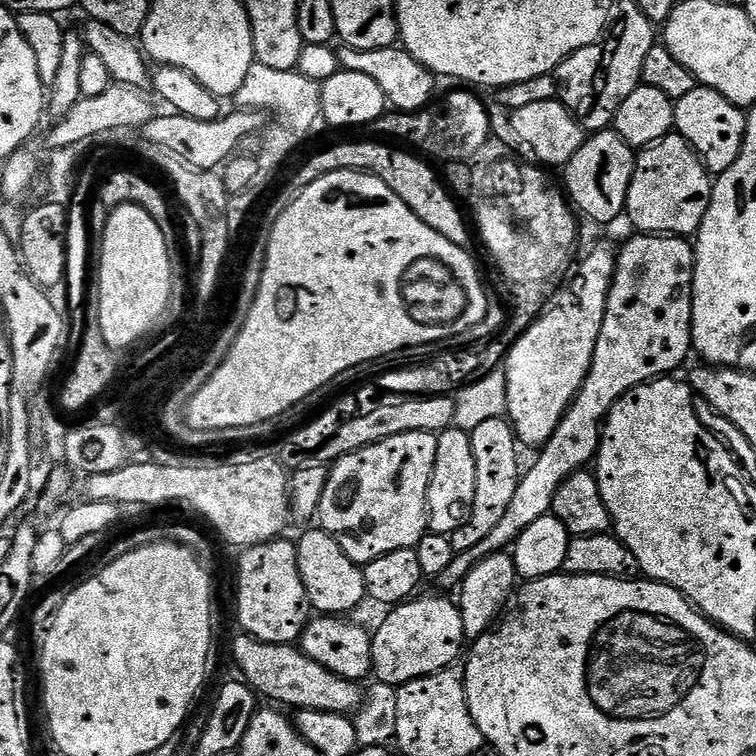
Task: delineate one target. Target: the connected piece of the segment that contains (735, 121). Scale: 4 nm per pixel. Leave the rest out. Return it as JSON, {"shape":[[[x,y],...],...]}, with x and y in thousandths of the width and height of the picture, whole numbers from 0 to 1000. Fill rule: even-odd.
{"shape":[[[922,114],[907,124],[907,130],[893,134],[893,173],[903,180],[911,196],[931,213],[938,229],[951,230],[966,225],[978,209],[984,192],[984,179],[989,176],[989,156],[985,144],[967,138],[960,128],[943,116]]]}

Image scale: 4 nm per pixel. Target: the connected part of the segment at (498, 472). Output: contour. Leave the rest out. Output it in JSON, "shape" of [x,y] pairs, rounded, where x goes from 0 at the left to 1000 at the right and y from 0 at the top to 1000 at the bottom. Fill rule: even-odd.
{"shape":[[[667,550],[634,560],[622,575],[632,643],[627,643],[627,669],[622,685],[597,708],[598,721],[606,733],[616,728],[627,728],[627,722],[640,716],[651,705],[653,696],[664,690],[664,684],[669,681],[669,675],[680,660],[680,651],[685,648],[690,628],[690,614],[688,619],[690,593],[683,581],[683,570]]]}

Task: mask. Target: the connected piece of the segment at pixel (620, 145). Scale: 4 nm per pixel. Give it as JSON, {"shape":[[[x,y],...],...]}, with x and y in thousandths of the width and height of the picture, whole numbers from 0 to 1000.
{"shape":[[[815,173],[782,176],[765,198],[765,204],[759,204],[759,209],[754,209],[754,214],[745,224],[745,247],[755,269],[769,282],[780,284],[798,299],[804,299],[808,291],[815,291],[819,286],[824,287],[831,269],[833,241],[841,224],[841,209],[843,202]]]}

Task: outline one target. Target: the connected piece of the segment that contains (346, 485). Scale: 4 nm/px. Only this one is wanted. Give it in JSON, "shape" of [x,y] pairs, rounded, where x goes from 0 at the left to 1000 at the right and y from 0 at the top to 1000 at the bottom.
{"shape":[[[533,571],[458,601],[438,615],[431,648],[426,651],[421,693],[444,710],[452,728],[463,733],[468,745],[480,749],[495,743],[495,738],[505,738],[505,733],[516,733],[516,728],[549,725],[552,717],[563,708],[566,644],[574,622],[577,578],[578,573],[574,571]]]}

